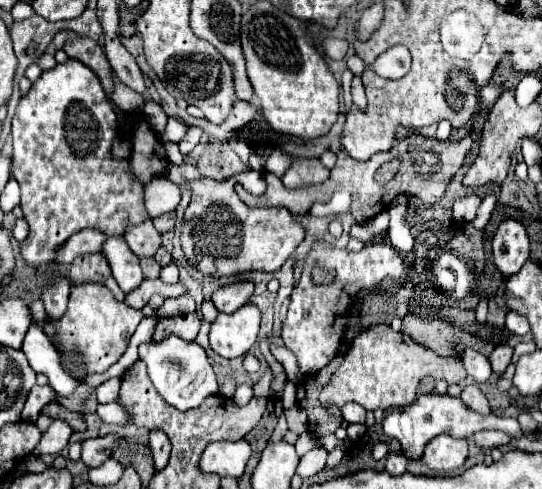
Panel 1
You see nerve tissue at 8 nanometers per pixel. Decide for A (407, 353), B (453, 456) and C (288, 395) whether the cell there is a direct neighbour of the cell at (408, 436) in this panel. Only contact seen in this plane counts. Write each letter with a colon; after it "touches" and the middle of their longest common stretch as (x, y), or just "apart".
A: touches (403, 406)
B: touches (442, 434)
C: apart

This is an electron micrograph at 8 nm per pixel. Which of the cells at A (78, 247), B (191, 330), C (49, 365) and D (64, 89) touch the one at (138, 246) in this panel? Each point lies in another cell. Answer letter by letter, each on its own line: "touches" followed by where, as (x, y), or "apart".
A: apart
B: apart
C: apart
D: touches (134, 225)

